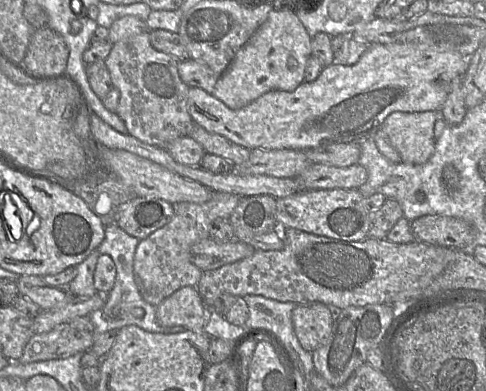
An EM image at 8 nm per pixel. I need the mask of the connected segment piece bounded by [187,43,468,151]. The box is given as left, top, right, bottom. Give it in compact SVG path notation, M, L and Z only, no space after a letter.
M415 43L372 44L353 65L332 64L324 67L313 82L303 82L292 92L270 91L247 106L232 110L222 101L201 88L189 87L187 108L193 121L210 133L224 136L249 150L315 149L331 144L346 144L364 138L393 112L439 111L448 92L445 83L456 76L464 76L468 58L445 49Z

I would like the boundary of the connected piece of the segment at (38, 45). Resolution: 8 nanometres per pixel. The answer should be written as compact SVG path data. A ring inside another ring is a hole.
M49 27L33 31L21 63L33 76L65 76L69 47L63 37Z

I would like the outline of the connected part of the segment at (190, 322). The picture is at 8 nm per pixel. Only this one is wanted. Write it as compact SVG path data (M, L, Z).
M184 286L156 305L156 320L164 327L184 326L191 330L203 330L208 315L196 286Z

